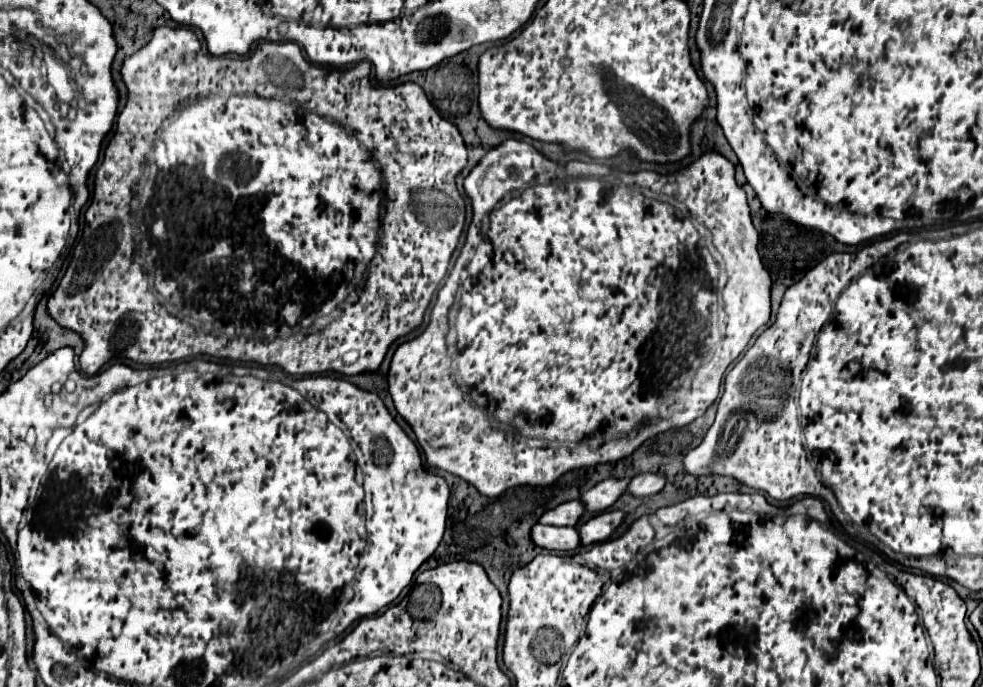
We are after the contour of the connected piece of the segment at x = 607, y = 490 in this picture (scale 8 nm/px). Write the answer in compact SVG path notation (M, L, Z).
M607 478L603 482L599 482L597 486L593 486L585 496L583 502L587 506L589 512L603 512L609 506L613 506L625 492L629 486L631 478Z

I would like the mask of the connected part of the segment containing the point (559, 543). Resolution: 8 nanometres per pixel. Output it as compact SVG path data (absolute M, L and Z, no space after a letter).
M533 526L533 542L547 550L575 550L581 546L581 536L577 528L559 528L559 526Z

